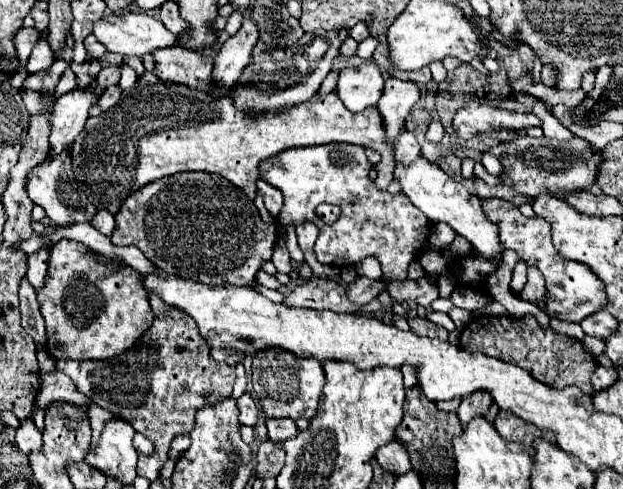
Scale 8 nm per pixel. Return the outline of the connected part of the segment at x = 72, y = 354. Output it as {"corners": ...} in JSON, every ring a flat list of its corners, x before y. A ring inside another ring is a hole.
{"corners":[[60,240,52,246,48,274,44,288,38,292,38,302,46,322,46,346,54,358,108,360,128,350,152,326,154,314,148,302,148,292,144,292,144,286,140,284,140,274,132,266,120,268,120,272,108,272,108,268,104,268,104,264,96,264,92,256,94,252,88,246,74,240]]}

